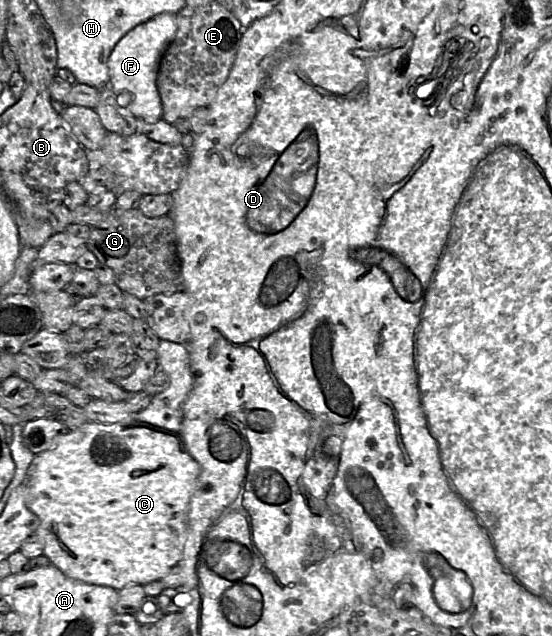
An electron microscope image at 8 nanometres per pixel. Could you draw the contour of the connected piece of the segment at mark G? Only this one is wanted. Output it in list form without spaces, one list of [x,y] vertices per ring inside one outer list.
[[[112,208],[103,213],[103,219],[98,224],[91,227],[87,247],[97,257],[98,264],[104,264],[112,269],[114,284],[123,292],[133,294],[137,298],[144,300],[155,294],[172,294],[184,290],[175,225],[170,215],[149,218],[139,208],[130,210]]]

